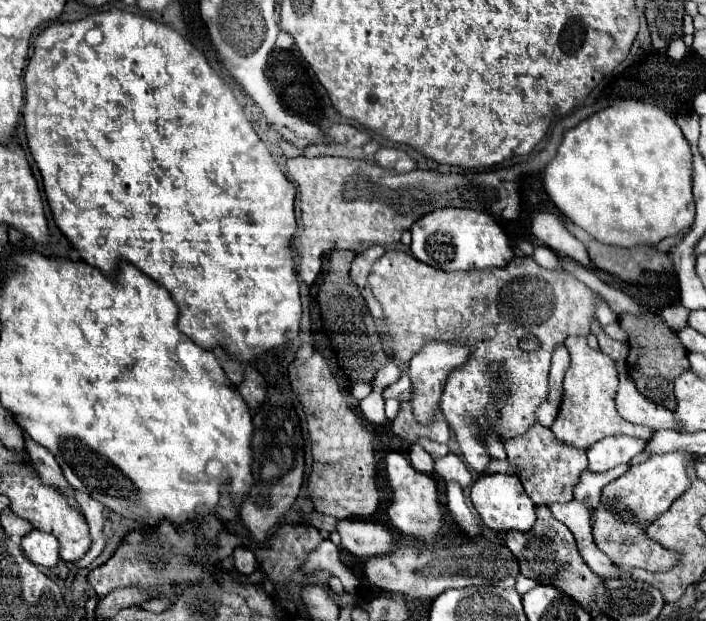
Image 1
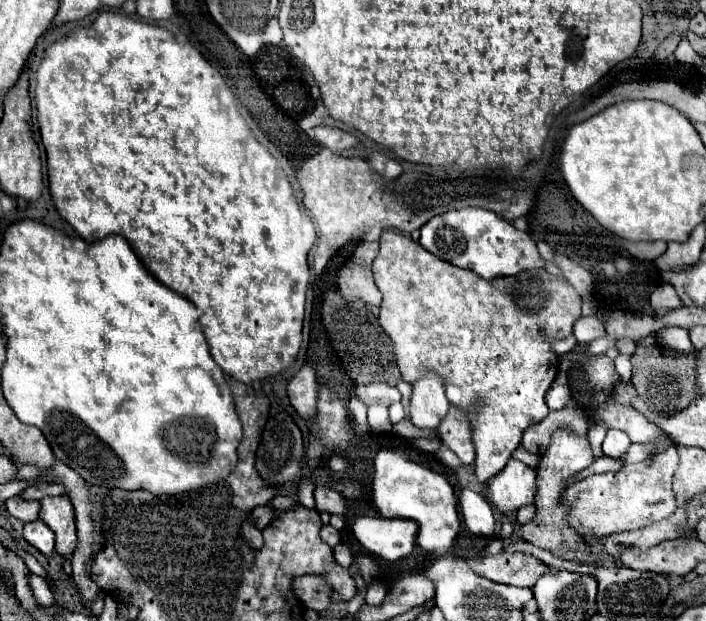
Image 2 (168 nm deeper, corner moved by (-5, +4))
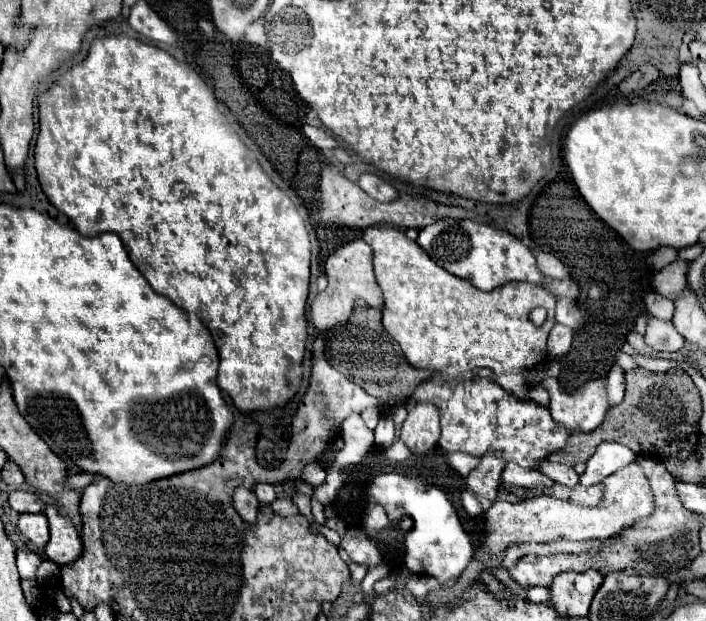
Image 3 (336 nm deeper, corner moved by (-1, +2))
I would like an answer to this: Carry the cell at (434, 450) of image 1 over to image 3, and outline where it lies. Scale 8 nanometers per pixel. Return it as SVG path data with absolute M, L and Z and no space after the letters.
M448 453L448 463L450 463L462 477L466 477L472 469L478 467L480 459L472 457L472 455L468 455L468 453Z

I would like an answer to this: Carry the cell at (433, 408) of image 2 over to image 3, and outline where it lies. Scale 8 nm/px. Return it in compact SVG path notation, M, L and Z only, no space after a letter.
M416 405L402 425L400 439L416 455L428 455L440 439L440 413L434 405Z

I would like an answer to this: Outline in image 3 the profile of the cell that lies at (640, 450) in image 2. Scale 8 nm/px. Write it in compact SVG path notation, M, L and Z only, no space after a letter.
M602 441L596 447L596 453L588 459L586 471L580 477L580 485L588 487L594 483L600 483L610 473L618 471L620 467L626 467L636 459L636 453L632 453L626 445L616 441Z

